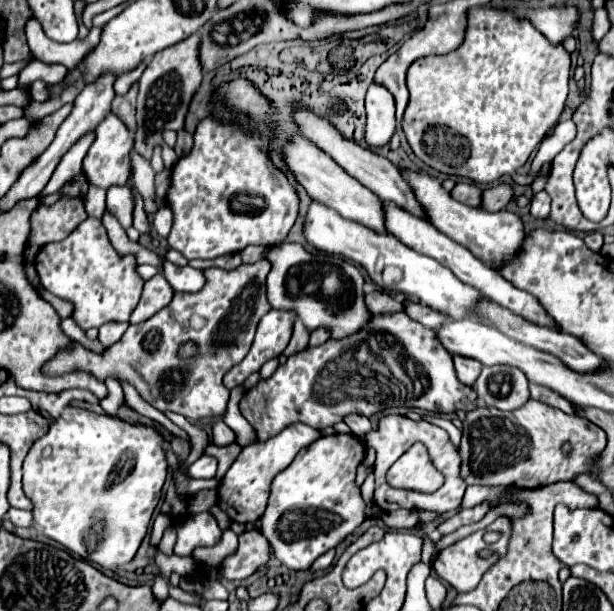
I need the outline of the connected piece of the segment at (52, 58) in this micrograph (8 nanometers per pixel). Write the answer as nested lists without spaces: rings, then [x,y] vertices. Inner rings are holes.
[[[36,18],[28,20],[28,46],[34,54],[34,60],[44,64],[64,64],[68,70],[74,69],[88,52],[88,48],[96,46],[100,40],[102,28],[94,28],[86,40],[74,40],[70,44],[56,44],[48,40],[40,22]]]

